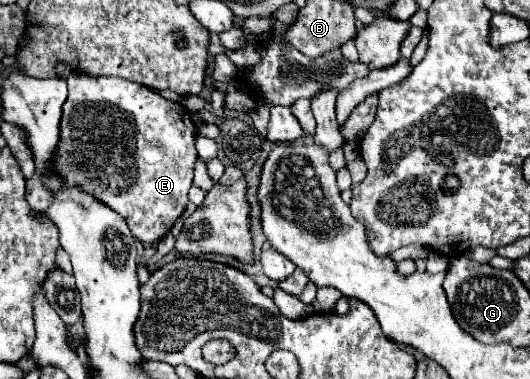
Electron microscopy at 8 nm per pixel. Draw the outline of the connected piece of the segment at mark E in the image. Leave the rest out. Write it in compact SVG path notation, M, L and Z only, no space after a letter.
M73 72L67 78L69 98L63 104L63 144L59 144L59 160L55 160L55 168L67 176L67 184L77 184L79 188L87 188L93 196L99 196L109 208L119 212L133 236L141 242L153 244L161 240L175 220L185 210L187 192L193 184L193 166L197 162L195 136L197 128L191 120L191 112L183 108L179 102L165 100L155 90L113 76L87 76Z

